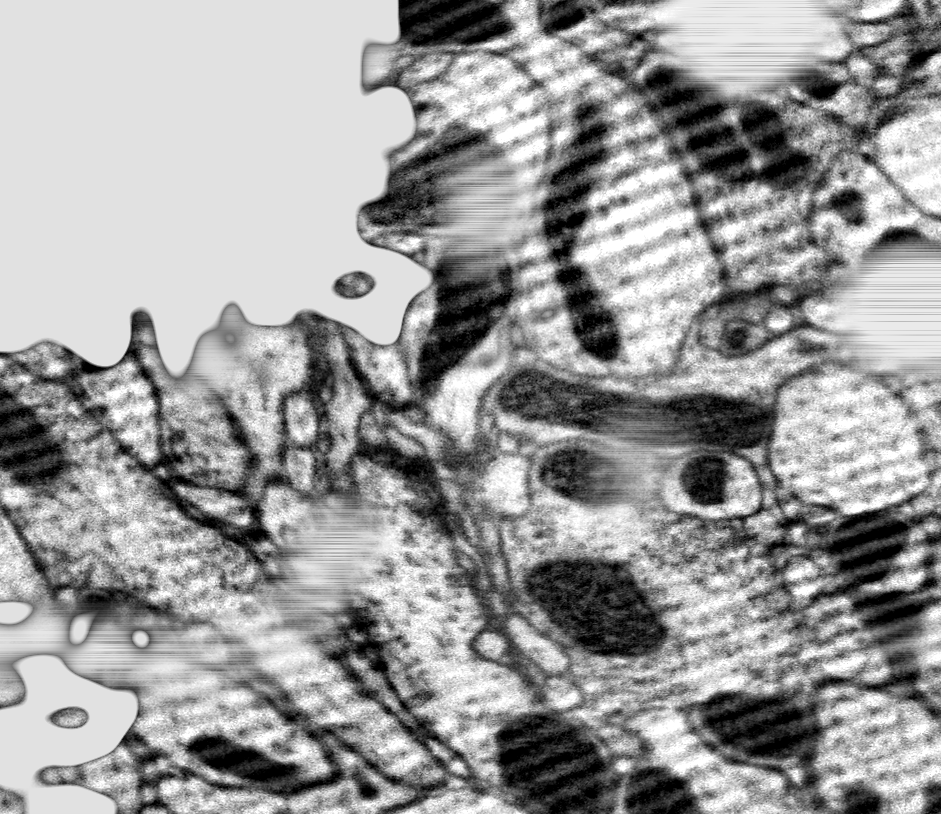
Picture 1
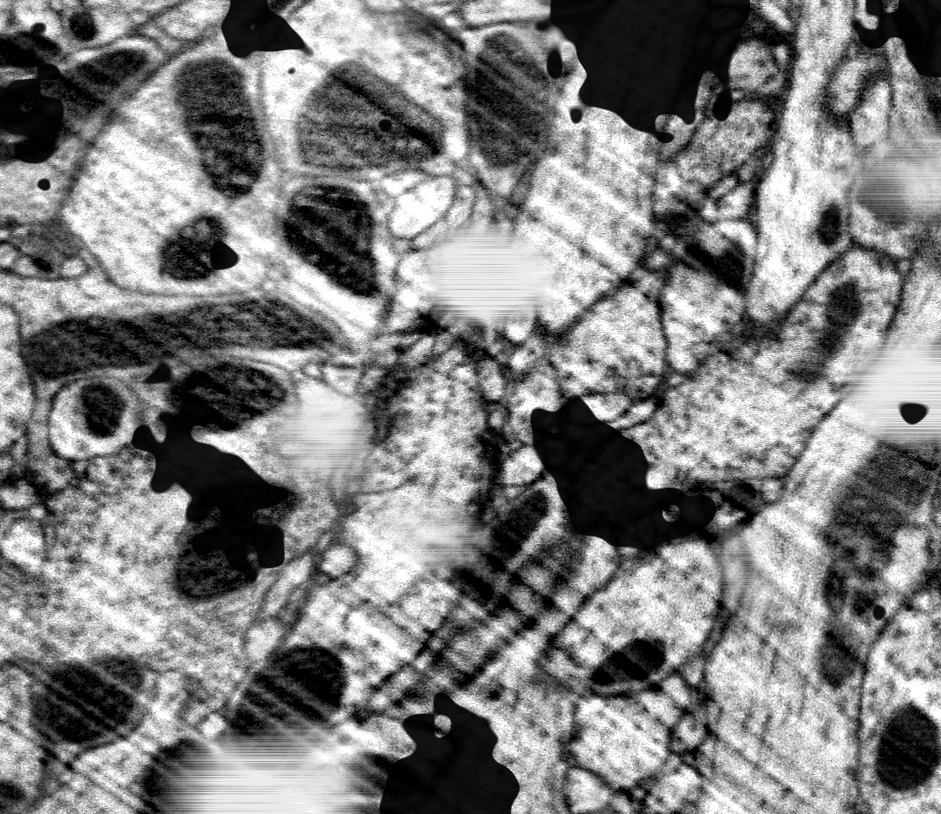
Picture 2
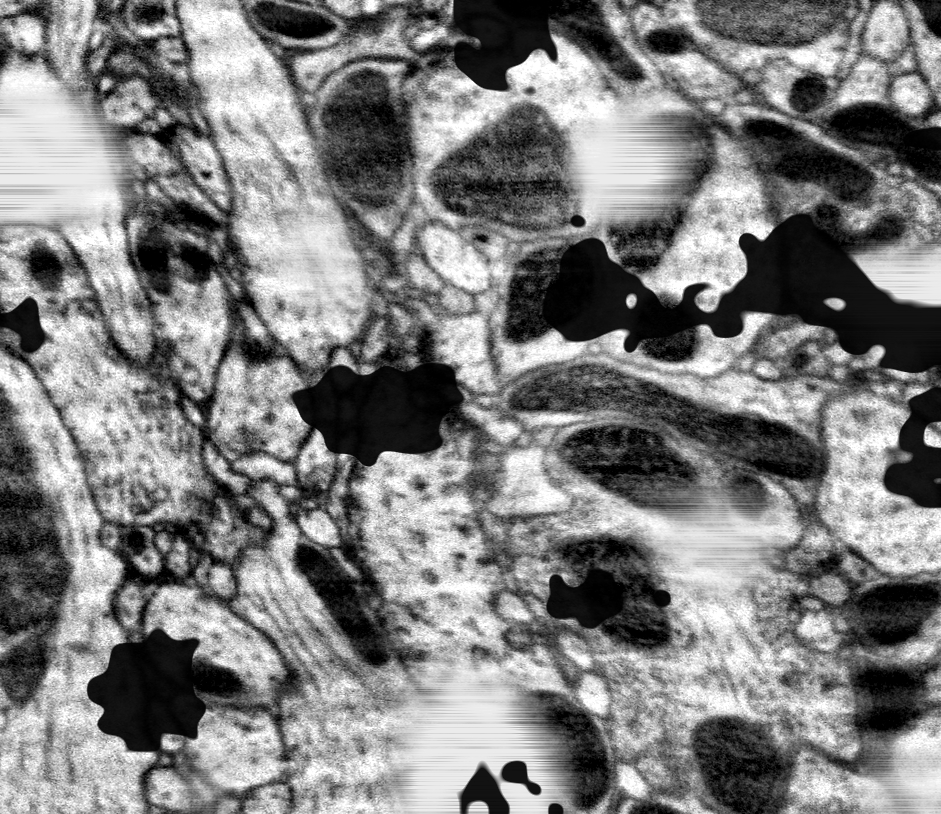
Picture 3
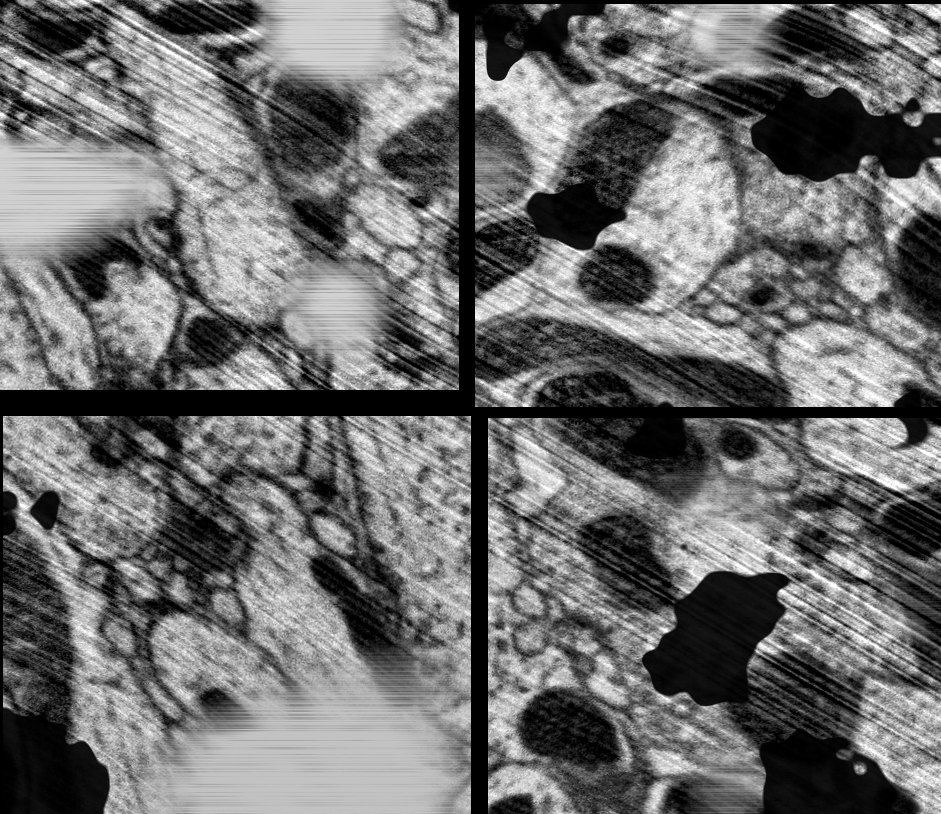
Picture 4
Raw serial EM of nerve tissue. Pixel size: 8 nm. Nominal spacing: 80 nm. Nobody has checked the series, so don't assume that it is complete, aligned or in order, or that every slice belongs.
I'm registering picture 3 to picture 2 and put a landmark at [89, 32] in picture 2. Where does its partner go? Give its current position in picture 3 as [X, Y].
[798, 105]

